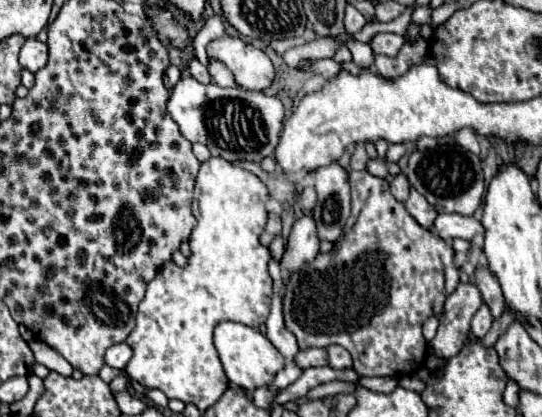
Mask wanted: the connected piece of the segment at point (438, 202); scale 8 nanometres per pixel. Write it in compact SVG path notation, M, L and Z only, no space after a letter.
M457 144L437 146L433 150L429 148L415 150L409 156L407 178L411 186L417 188L417 192L421 192L437 212L447 212L447 214L471 216L481 206L485 192L479 156Z

